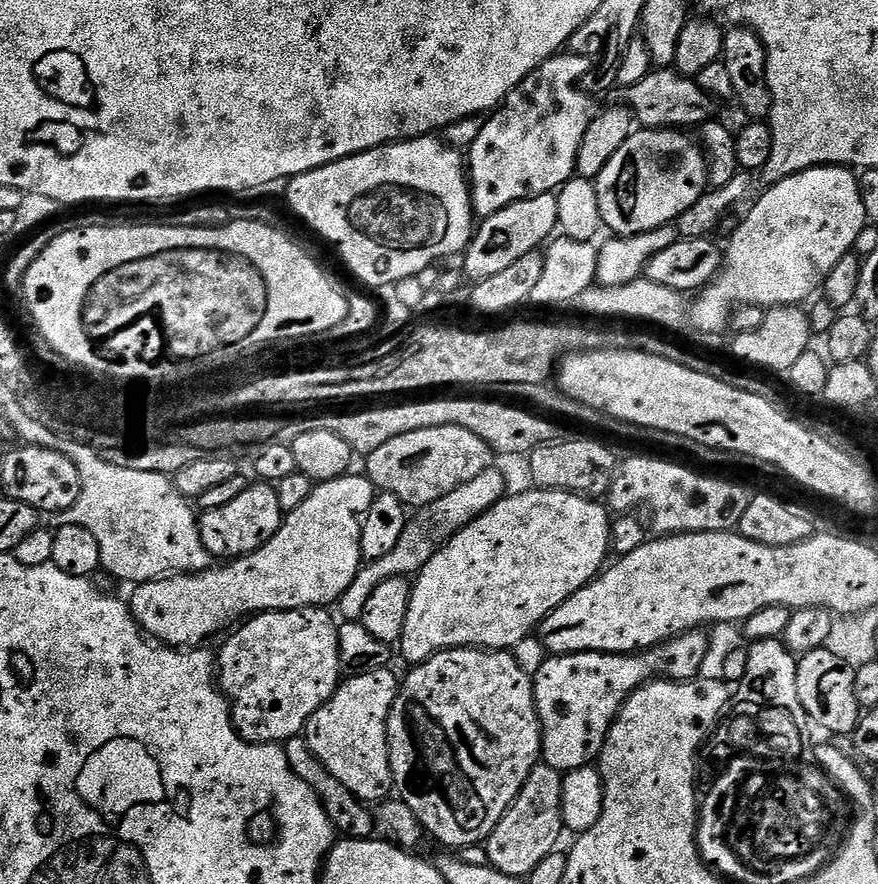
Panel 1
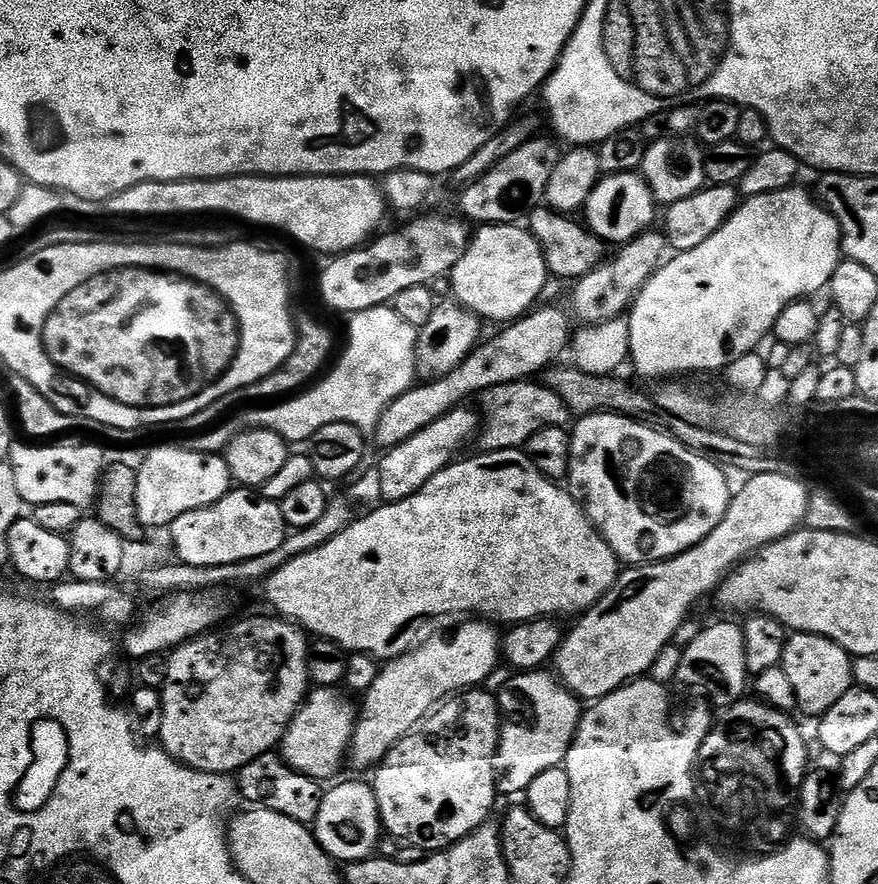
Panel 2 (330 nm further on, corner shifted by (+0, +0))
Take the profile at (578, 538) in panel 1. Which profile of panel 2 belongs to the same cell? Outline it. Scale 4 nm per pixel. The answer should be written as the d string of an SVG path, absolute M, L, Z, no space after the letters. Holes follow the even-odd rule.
M479 618L460 622L453 632L444 632L441 636L432 636L421 648L405 651L404 655L389 660L381 667L374 678L374 686L363 693L356 718L356 729L352 731L352 742L347 759L356 768L375 769L380 761L388 755L388 751L400 741L403 736L413 731L433 711L434 706L465 691L483 685L484 679L501 663L502 636L495 632L491 623Z

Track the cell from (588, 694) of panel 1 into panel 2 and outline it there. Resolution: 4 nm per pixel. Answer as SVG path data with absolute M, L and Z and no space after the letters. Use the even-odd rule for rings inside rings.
M537 670L513 675L498 693L500 745L494 774L501 797L527 793L530 782L545 770L561 767L580 725L582 704L551 671Z

